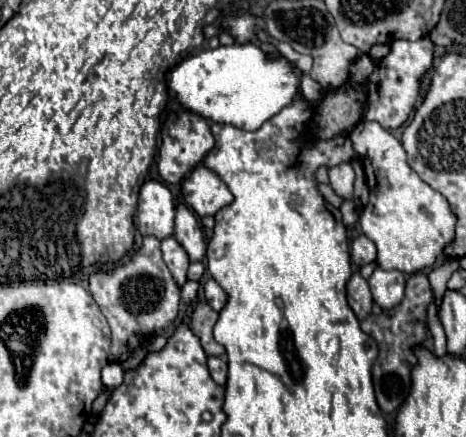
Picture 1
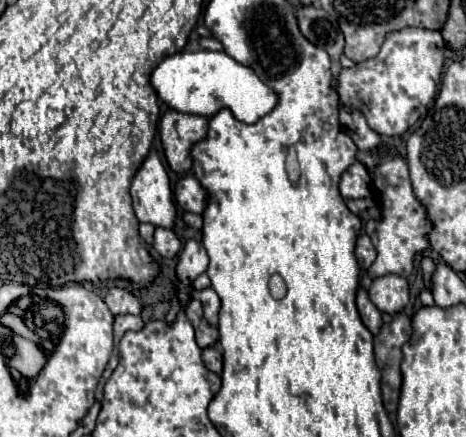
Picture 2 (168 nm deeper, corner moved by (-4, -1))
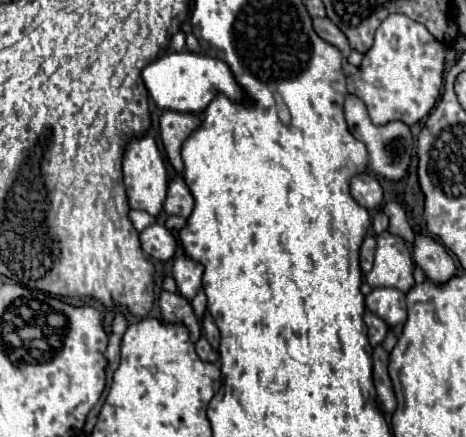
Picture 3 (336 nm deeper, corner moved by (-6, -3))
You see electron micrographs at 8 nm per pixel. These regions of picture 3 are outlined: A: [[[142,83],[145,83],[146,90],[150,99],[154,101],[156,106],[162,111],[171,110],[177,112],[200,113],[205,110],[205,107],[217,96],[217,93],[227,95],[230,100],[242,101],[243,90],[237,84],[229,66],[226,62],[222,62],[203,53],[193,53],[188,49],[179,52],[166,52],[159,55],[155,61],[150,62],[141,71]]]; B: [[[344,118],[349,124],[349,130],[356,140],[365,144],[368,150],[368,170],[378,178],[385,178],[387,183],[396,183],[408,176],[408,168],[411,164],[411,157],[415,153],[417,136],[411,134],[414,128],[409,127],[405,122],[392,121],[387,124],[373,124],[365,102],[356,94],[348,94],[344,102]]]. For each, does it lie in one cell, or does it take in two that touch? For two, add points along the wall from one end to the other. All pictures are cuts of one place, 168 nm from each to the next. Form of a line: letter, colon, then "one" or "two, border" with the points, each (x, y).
A: one
B: one

